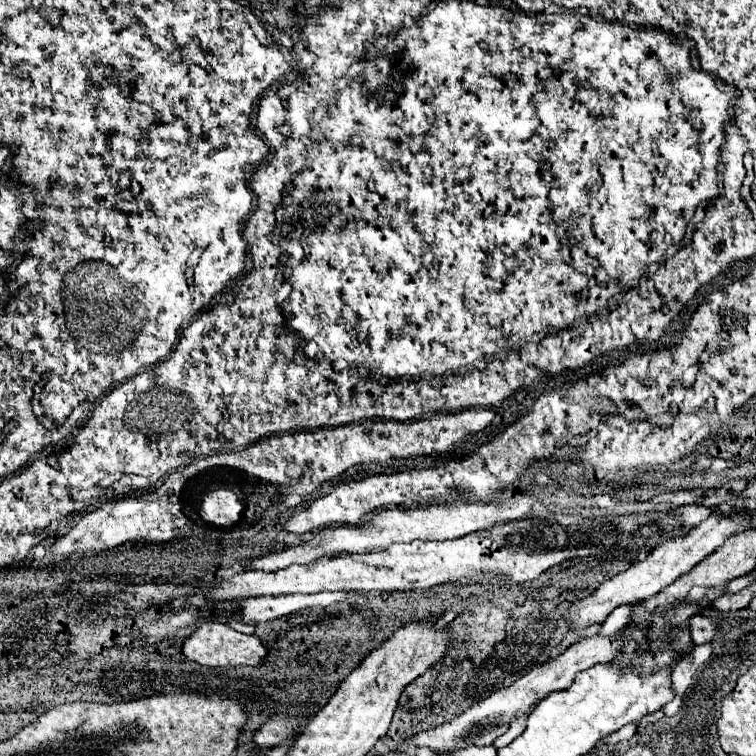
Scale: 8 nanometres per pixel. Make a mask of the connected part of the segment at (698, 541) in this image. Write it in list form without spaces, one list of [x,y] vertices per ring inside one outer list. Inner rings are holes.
[[[710,515],[706,521],[702,521],[698,527],[690,529],[688,535],[678,535],[672,537],[664,543],[660,543],[656,549],[652,549],[648,553],[646,559],[642,559],[640,563],[632,565],[630,569],[618,573],[616,577],[604,581],[592,595],[572,603],[566,613],[566,625],[570,629],[586,629],[590,625],[602,625],[606,621],[606,617],[622,605],[632,605],[638,601],[646,601],[650,597],[654,597],[656,593],[660,593],[664,587],[672,585],[680,575],[688,573],[694,565],[698,565],[706,555],[710,555],[716,547],[720,547],[730,535],[736,533],[738,527],[742,527],[746,523],[746,519],[714,519],[714,515]]]

